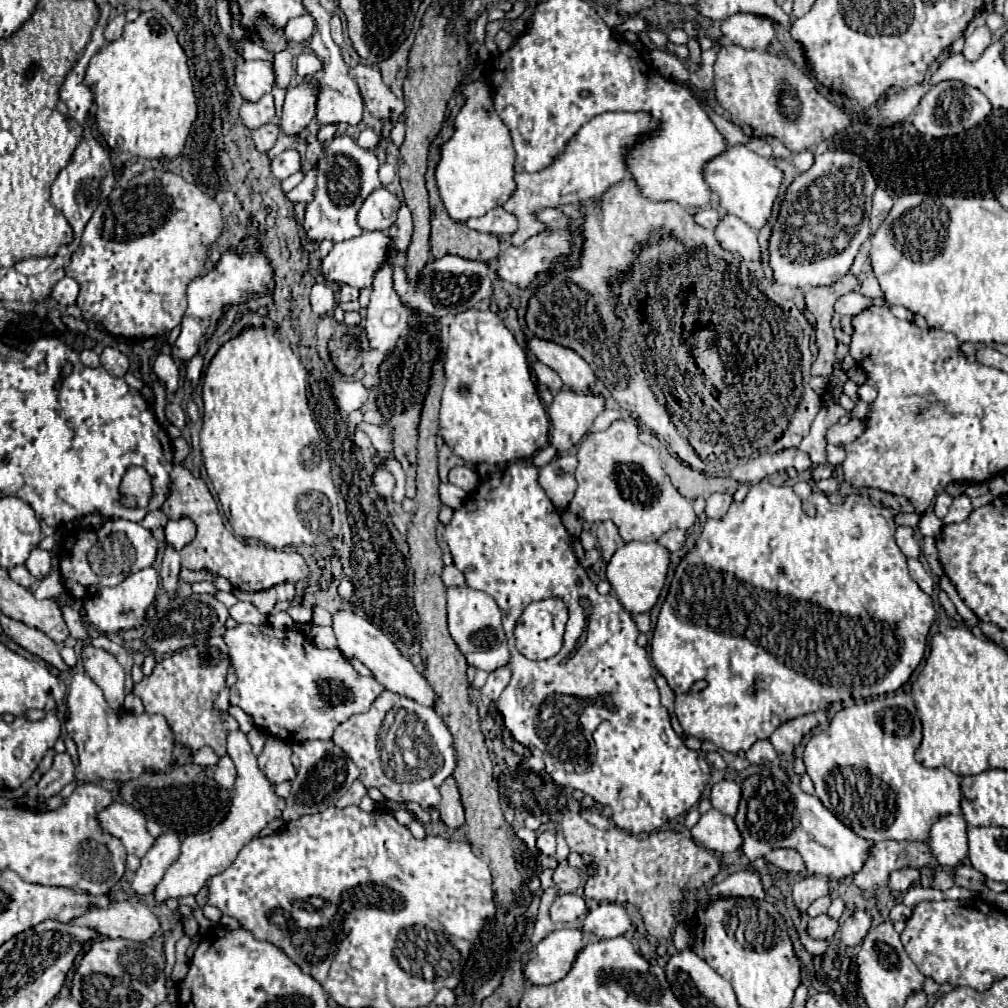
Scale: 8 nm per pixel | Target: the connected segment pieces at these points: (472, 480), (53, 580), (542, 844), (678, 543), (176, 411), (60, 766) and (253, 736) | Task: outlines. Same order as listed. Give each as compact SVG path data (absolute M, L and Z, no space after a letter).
M456 466L456 468L452 468L450 474L448 474L448 478L450 478L450 484L462 488L464 492L474 492L478 488L478 482L480 482L476 470L472 470L468 466Z
M52 570L52 572L38 584L38 588L34 590L34 596L36 596L36 600L40 600L40 598L54 598L54 596L58 596L62 590L64 590L64 586L62 586L62 576L60 576L60 572L58 572L58 570Z
M548 830L548 832L540 834L540 836L538 836L538 840L536 840L536 846L538 846L538 850L540 850L540 852L544 852L544 854L548 854L548 856L554 856L554 852L556 852L554 832L552 832L552 830Z
M670 530L668 534L664 534L658 542L664 546L664 548L668 548L670 552L676 552L676 550L680 550L682 546L684 546L684 542L686 542L686 530Z
M168 404L166 406L166 418L176 428L184 428L186 426L186 414L184 414L184 410L182 410L180 404Z
M68 752L56 754L52 768L38 782L38 794L40 794L38 798L44 800L48 796L58 794L72 780L74 780L74 762L72 762L70 754Z
M254 728L254 730L248 734L248 740L250 740L250 746L252 746L254 754L260 754L262 748L264 748L264 742L266 742L266 734L264 734L260 728Z

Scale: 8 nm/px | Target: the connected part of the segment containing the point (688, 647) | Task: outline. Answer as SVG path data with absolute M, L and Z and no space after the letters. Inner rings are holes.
M768 480L758 482L750 488L748 496L740 504L732 504L728 514L722 520L706 520L704 530L698 538L698 544L692 552L688 552L682 562L678 564L670 592L662 604L654 636L652 636L652 648L650 656L658 672L666 678L668 686L676 694L674 712L682 726L684 716L684 734L694 736L698 740L710 740L718 748L726 752L746 752L754 742L766 740L772 736L772 732L782 726L784 722L812 714L812 712L826 712L830 704L842 702L844 698L876 698L880 694L896 692L902 684L906 684L920 664L924 650L926 650L926 638L930 632L930 626L934 622L934 604L928 594L924 594L916 582L912 582L906 566L906 558L900 552L900 548L894 542L894 514L884 506L874 506L870 498L862 494L850 494L844 504L834 506L828 502L826 494L816 490L812 494L812 504L816 506L816 516L810 518L802 510L800 498L794 494L790 486L772 486ZM696 680L706 680L708 688L702 692L690 692L690 686Z

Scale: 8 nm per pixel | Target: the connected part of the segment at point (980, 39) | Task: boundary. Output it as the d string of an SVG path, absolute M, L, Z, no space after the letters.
M980 26L966 38L966 46L964 46L962 54L964 54L966 60L978 60L990 44L992 44L990 30L986 26Z

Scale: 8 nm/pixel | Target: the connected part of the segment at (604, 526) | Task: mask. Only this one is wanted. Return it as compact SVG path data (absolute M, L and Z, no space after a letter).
M602 522L596 530L598 534L598 542L600 542L600 552L602 552L602 558L604 562L608 562L612 558L612 554L624 544L624 540L620 538L614 522Z

